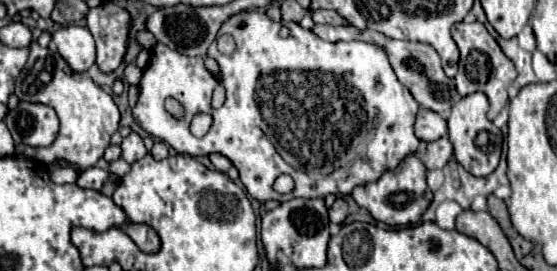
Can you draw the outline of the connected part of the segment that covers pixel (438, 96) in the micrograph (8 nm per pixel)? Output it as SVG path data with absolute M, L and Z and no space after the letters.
M315 25L311 29L317 37L325 39L325 41L331 41L331 43L337 43L337 41L353 41L353 39L361 39L361 41L367 41L367 43L375 43L379 47L383 47L389 55L389 61L393 65L393 71L397 75L397 79L407 85L407 89L411 91L413 99L425 107L425 109L431 109L435 113L443 113L443 111L449 111L453 107L453 95L455 95L455 81L449 79L441 67L441 59L437 55L437 51L427 45L427 43L413 43L413 41L391 41L387 37L383 37L381 33L375 33L375 31L361 31L361 29L355 29L353 25Z

